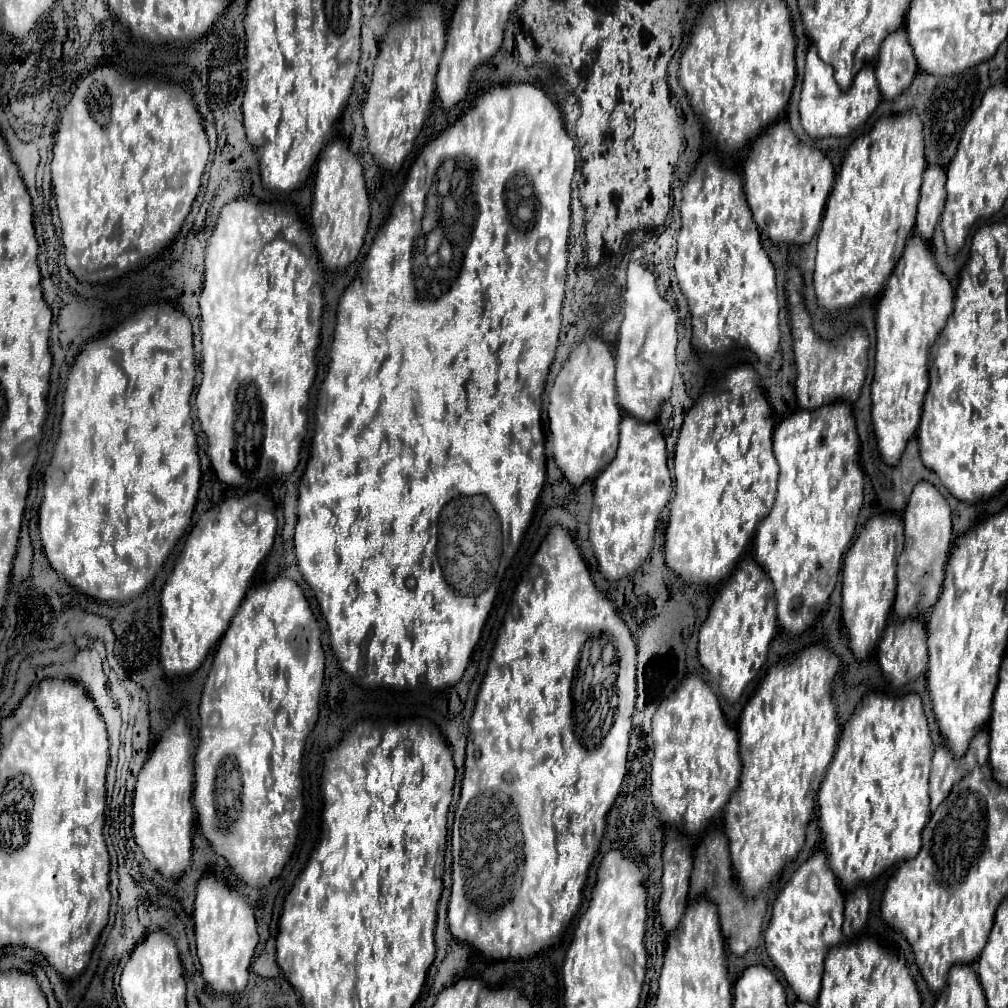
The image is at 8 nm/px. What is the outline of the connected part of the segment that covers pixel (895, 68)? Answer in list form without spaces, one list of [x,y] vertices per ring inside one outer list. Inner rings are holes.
[[[905,30],[891,32],[881,44],[875,76],[879,90],[885,100],[897,98],[903,90],[911,86],[911,80],[919,72],[917,60],[913,56],[913,48],[907,40]]]

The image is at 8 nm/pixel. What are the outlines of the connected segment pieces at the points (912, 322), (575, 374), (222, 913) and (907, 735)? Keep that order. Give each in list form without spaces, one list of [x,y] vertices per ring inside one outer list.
[[[911,236],[897,268],[877,304],[877,354],[871,382],[871,424],[881,460],[897,466],[907,442],[915,436],[929,384],[929,350],[953,312],[953,288],[939,272],[933,248]]]
[[[597,336],[585,338],[571,352],[555,378],[547,414],[553,434],[553,454],[559,470],[575,488],[587,480],[595,480],[597,474],[615,458],[621,422],[615,390],[615,358],[603,340]]]
[[[215,876],[201,878],[195,898],[195,938],[197,956],[201,960],[201,974],[205,984],[215,994],[241,992],[249,980],[249,966],[253,960],[253,950],[257,946],[257,924],[255,914],[247,900],[225,886],[223,880]]]
[[[869,693],[857,712],[845,724],[837,752],[819,788],[819,828],[827,852],[829,868],[843,888],[855,888],[859,882],[877,880],[895,862],[909,860],[921,848],[921,832],[931,818],[929,810],[929,770],[933,740],[929,736],[923,702],[917,694],[889,698]]]

